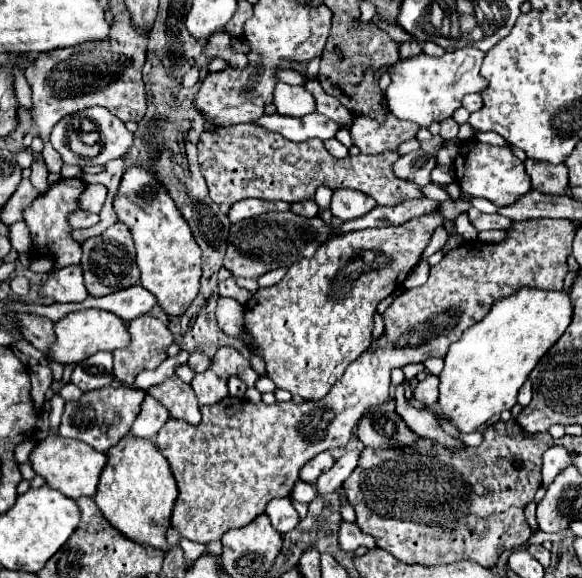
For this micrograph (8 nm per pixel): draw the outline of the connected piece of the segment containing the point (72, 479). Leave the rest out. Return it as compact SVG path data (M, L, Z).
M49 434L41 442L37 442L37 446L31 450L29 462L31 462L33 472L37 476L45 478L49 488L59 490L67 498L77 500L79 496L93 496L95 494L97 482L99 482L99 472L103 470L103 464L105 464L105 454L95 452L91 446L87 446L79 440L63 438L59 434L57 436Z

